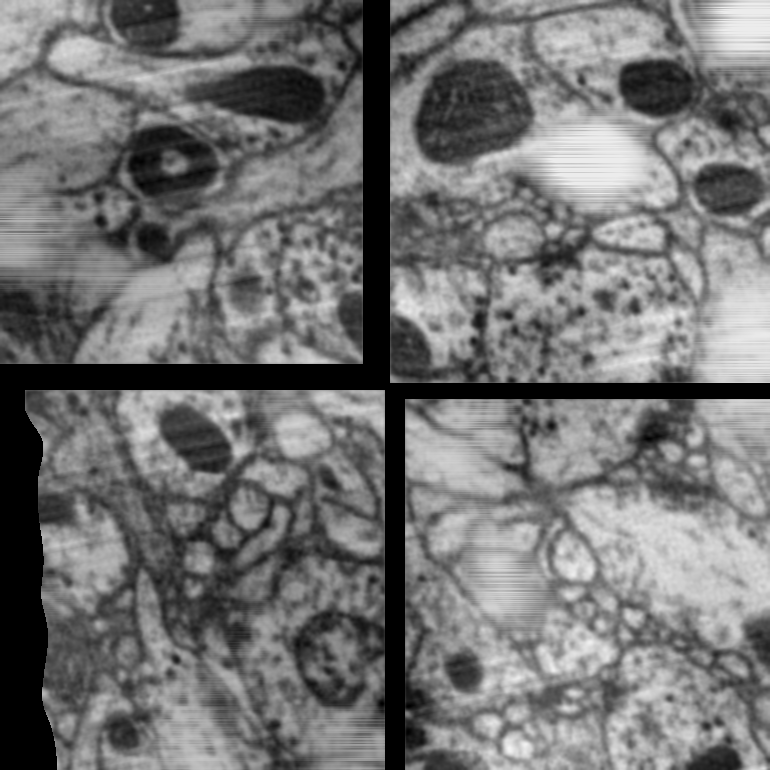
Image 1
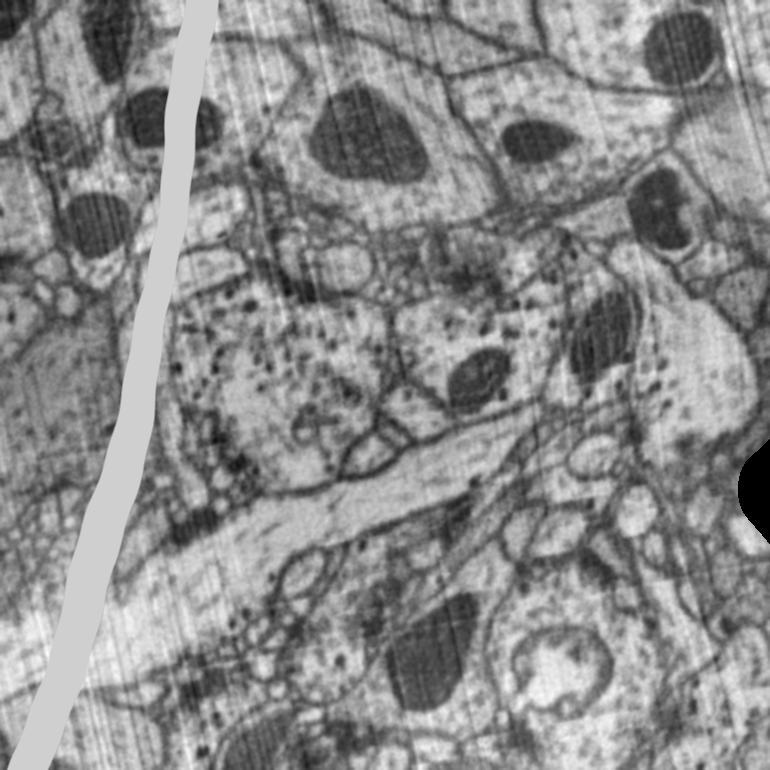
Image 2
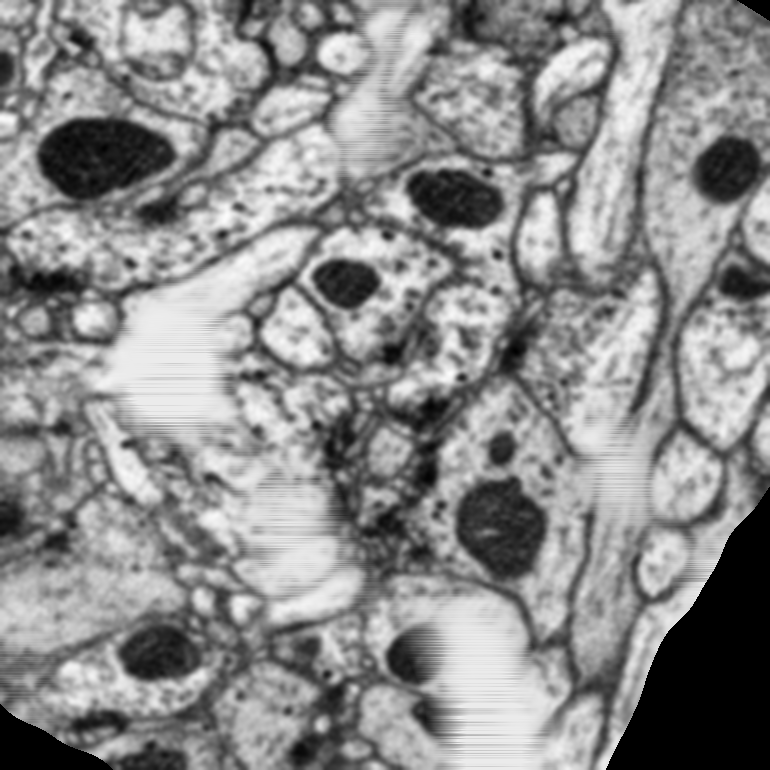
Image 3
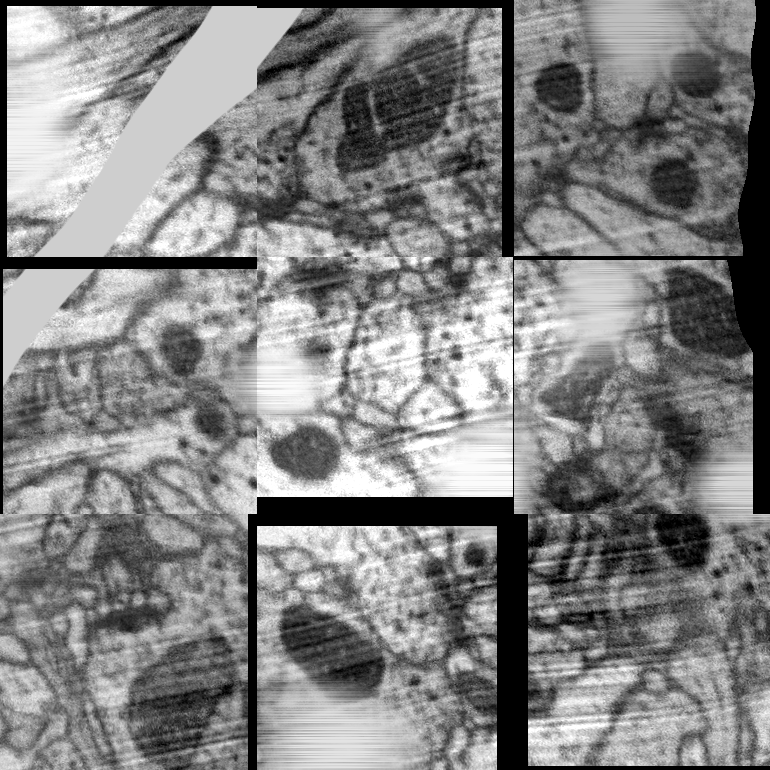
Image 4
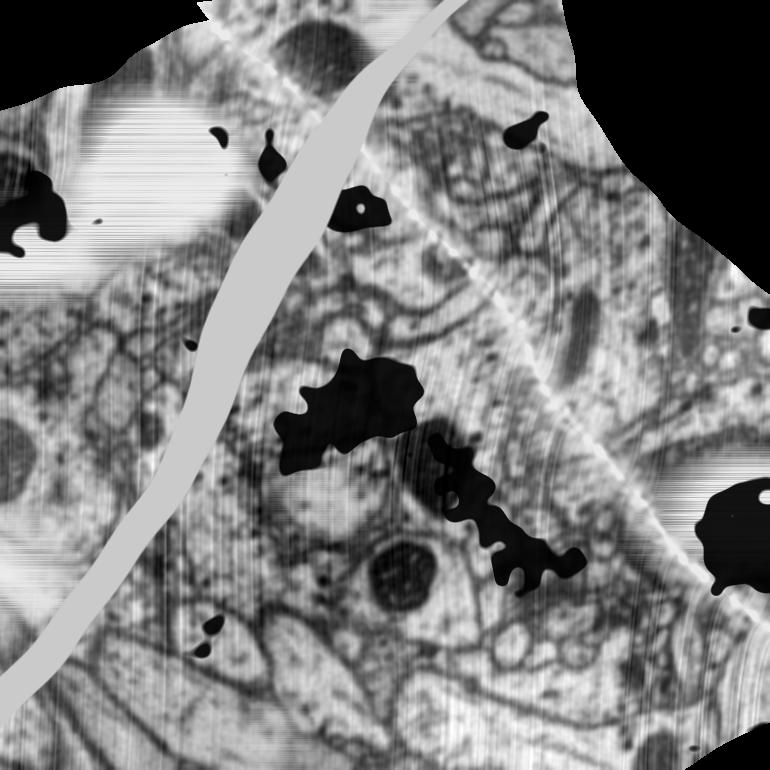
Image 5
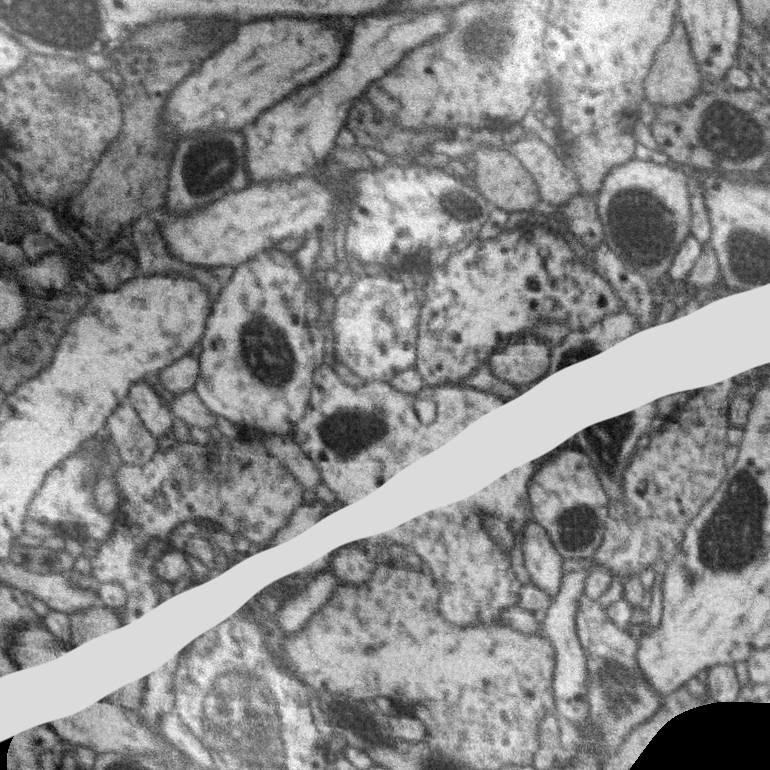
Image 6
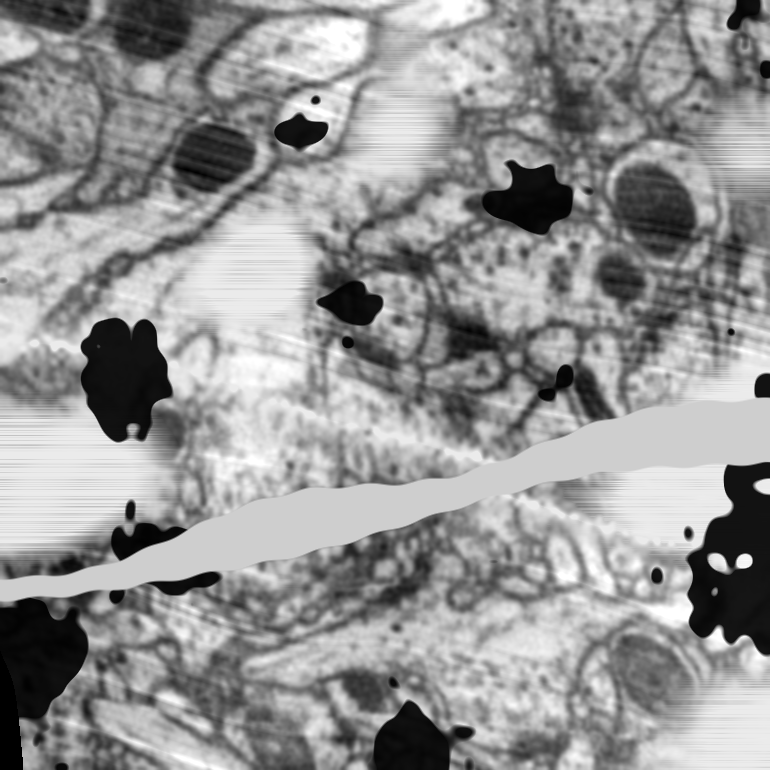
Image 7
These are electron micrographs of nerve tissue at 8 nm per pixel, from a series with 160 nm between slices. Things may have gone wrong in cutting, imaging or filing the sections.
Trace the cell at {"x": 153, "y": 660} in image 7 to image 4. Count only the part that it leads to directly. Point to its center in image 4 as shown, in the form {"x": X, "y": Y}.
{"x": 22, "y": 730}

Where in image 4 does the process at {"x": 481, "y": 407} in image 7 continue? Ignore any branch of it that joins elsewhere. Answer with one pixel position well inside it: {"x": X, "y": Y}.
{"x": 291, "y": 468}

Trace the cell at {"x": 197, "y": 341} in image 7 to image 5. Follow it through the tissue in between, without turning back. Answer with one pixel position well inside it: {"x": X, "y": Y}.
{"x": 606, "y": 688}

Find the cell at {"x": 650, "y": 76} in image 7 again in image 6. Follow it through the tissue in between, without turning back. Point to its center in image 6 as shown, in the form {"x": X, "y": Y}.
{"x": 674, "y": 80}

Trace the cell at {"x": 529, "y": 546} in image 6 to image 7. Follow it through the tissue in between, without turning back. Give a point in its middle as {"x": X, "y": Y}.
{"x": 561, "y": 556}

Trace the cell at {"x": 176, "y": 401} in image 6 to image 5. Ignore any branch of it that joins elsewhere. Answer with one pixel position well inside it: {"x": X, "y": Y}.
{"x": 490, "y": 599}

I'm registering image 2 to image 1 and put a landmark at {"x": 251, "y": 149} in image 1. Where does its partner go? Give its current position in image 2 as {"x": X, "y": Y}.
{"x": 590, "y": 191}

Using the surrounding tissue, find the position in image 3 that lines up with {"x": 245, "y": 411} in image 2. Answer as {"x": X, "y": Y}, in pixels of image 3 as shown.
{"x": 210, "y": 445}

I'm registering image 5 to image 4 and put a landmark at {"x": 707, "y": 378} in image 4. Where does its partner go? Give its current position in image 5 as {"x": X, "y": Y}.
{"x": 170, "y": 88}

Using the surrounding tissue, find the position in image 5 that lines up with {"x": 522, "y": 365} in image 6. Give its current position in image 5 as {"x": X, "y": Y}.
{"x": 332, "y": 326}

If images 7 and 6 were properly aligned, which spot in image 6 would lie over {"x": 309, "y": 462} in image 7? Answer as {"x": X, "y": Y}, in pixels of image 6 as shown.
{"x": 279, "y": 485}

